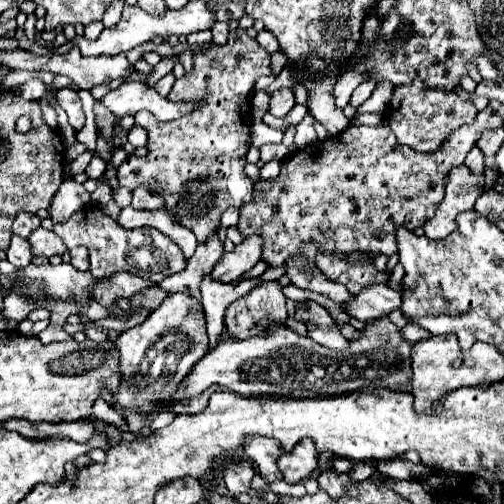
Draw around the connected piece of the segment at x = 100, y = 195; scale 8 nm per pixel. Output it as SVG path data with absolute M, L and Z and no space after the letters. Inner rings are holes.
M100 185L91 193L91 200L94 204L105 206L111 199L112 189L108 185Z

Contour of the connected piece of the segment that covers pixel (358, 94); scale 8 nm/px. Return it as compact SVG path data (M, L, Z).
M362 82L356 90L354 90L354 94L352 94L352 98L350 98L350 106L360 106L370 94L372 94L372 90L374 90L374 82Z

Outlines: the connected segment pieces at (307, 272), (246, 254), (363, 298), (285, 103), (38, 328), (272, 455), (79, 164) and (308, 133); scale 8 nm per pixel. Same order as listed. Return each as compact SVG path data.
M291 258L286 262L286 267L286 276L292 280L296 288L308 288L316 294L330 298L336 304L346 302L346 298L350 298L348 290L342 284L326 278L318 268L310 266L306 260Z
M258 236L244 238L232 252L226 252L218 260L210 278L216 278L218 282L238 280L244 272L252 270L254 264L260 260L260 250L262 250L262 238Z
M386 284L378 286L364 286L358 294L352 296L350 302L342 304L342 312L354 316L356 320L370 320L380 318L392 312L394 308L400 308L400 292L388 288Z
M282 88L282 90L274 92L270 98L270 114L276 118L284 118L292 110L294 104L296 104L294 92L290 88Z
M28 319L23 320L17 327L17 332L26 336L38 336L50 324L50 320L32 322Z
M250 438L250 442L246 442L246 456L256 462L256 466L260 468L260 476L268 484L282 478L276 466L280 454L282 450L278 450L278 442L274 442L272 438Z
M86 151L81 154L74 162L69 164L71 175L77 175L85 172L86 167L92 159L92 152Z
M310 114L304 116L304 120L296 126L296 146L302 148L302 146L308 146L310 142L316 140L316 132L314 132L314 126L312 126L314 118Z

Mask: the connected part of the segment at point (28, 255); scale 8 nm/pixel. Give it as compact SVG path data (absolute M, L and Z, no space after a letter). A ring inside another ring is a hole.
M12 236L12 244L8 248L8 262L16 268L26 268L32 260L32 248L28 240L22 240L18 236Z

